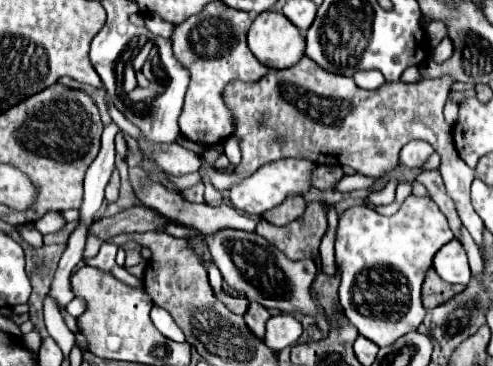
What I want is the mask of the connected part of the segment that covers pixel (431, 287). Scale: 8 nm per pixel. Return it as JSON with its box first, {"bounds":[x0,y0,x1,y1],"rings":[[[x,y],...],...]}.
{"bounds":[423,268,465,308],"rings":[[[431,268],[423,282],[423,306],[435,308],[439,304],[445,304],[447,300],[451,300],[455,294],[459,294],[463,290],[465,290],[465,286],[461,286],[461,284],[445,284],[437,276],[437,272]]]}

